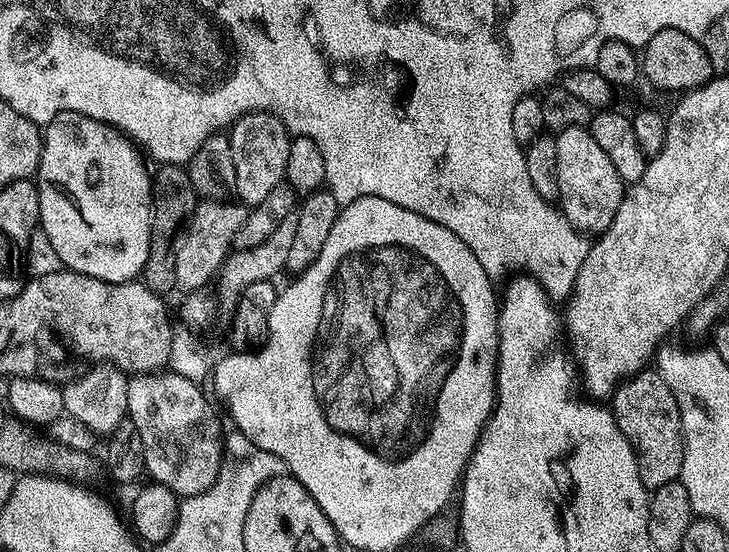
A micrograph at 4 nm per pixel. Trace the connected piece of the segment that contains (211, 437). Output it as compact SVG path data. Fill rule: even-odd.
M144 374L129 381L127 415L132 418L136 416L147 475L152 475L155 483L164 484L180 498L197 496L214 486L224 462L224 436L220 432L220 420L211 402L204 397L204 388L199 383L175 374L160 375L164 374Z

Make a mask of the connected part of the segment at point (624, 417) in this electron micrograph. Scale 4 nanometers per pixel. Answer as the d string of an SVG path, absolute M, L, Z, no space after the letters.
M641 370L634 376L629 376L617 387L610 397L610 411L622 434L632 443L636 451L636 461L644 487L655 490L666 486L671 480L679 480L682 462L684 461L684 431L680 417L680 403L674 398L670 386L664 381L659 371Z

